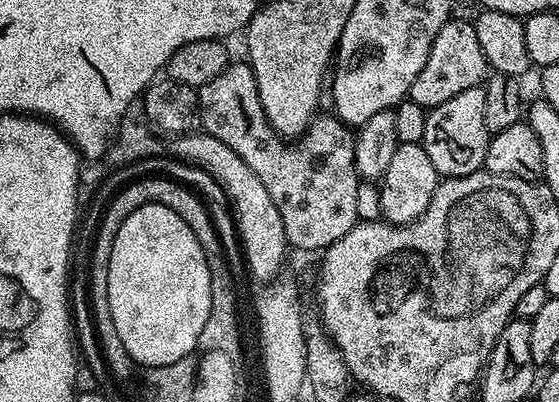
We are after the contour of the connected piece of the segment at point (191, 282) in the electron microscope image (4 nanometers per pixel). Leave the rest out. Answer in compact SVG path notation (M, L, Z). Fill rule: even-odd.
M145 204L125 218L125 222L121 225L121 230L117 231L117 236L113 240L112 254L109 257L108 296L113 325L117 328L117 334L120 335L125 350L128 351L130 359L135 364L137 362L139 364L148 364L151 368L157 368L153 370L167 370L171 363L175 363L178 359L183 359L186 356L191 356L200 347L201 330L204 329L210 310L209 266L206 265L201 243L197 242L197 238L194 237L192 230L189 230L189 226L169 206Z

